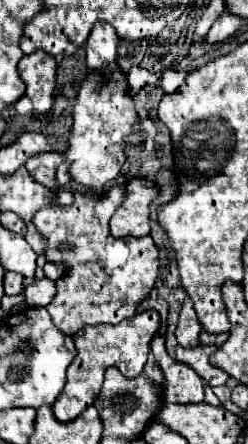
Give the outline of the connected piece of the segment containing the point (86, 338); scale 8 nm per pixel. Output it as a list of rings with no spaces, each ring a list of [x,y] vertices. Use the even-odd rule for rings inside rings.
[[[142,311],[130,319],[124,319],[118,325],[86,325],[80,329],[72,339],[76,343],[78,355],[68,367],[68,379],[58,395],[52,411],[54,417],[62,423],[76,419],[88,405],[93,405],[94,397],[98,395],[102,386],[102,375],[108,367],[116,367],[122,375],[134,379],[142,373],[142,367],[148,359],[150,341],[160,327],[160,317],[156,311]]]

